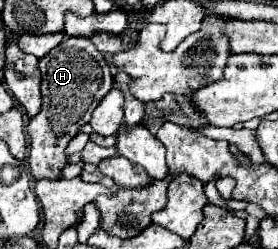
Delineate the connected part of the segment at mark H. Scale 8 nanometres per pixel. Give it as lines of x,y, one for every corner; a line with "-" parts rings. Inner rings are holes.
64,38
64,42
52,48
40,58
42,72
42,110
30,120
30,170
36,180
58,178
66,166
66,144
78,134
78,126
90,120
92,110
112,90
112,74
104,56
88,38

